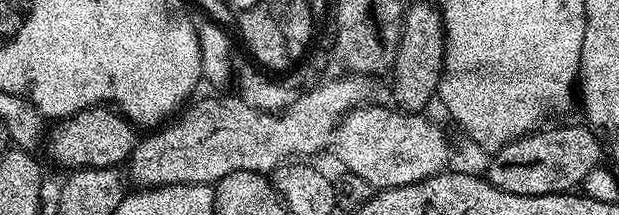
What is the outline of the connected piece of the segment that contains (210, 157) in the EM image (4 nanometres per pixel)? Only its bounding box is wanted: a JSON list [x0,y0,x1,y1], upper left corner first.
[129,74,378,187]

